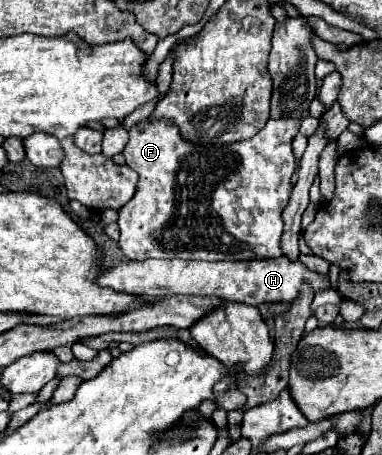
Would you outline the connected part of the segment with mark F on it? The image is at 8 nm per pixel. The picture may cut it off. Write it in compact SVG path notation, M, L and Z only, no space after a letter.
M147 118L137 122L129 130L129 142L123 150L123 156L127 160L127 166L133 168L139 174L139 186L135 192L135 198L129 200L121 210L119 210L119 228L121 228L121 238L119 246L123 254L131 260L147 260L147 258L185 258L185 260L251 260L251 258L279 258L283 256L281 252L281 234L283 234L283 218L281 212L285 210L291 194L291 176L295 172L295 162L293 162L293 150L291 150L291 140L299 132L299 120L269 120L267 126L255 134L249 140L235 142L235 144L221 144L221 146L197 146L179 136L179 130L169 118Z

